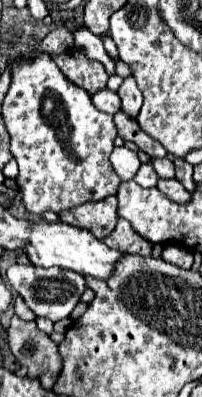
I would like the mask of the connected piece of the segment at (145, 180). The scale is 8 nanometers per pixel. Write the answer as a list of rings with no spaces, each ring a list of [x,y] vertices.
[[[142,164],[140,170],[136,172],[134,180],[136,180],[140,186],[144,186],[144,188],[152,188],[152,186],[158,184],[158,174],[154,174],[152,164]]]

